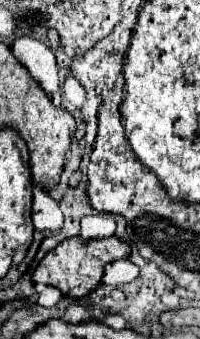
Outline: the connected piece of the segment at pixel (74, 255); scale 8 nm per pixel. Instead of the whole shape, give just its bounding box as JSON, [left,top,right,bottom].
[31,237,131,299]

